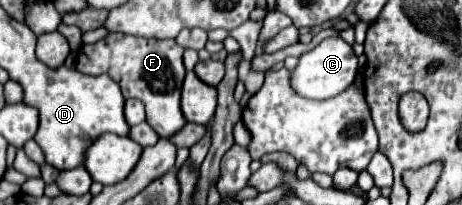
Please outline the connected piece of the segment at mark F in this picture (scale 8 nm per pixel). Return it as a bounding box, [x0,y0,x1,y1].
[77,32,187,138]

